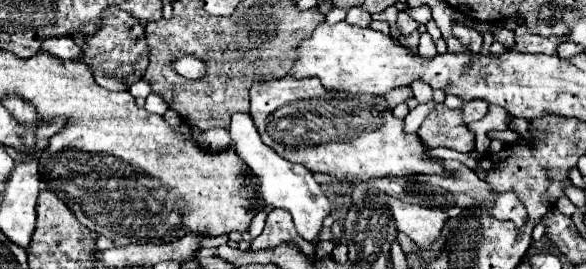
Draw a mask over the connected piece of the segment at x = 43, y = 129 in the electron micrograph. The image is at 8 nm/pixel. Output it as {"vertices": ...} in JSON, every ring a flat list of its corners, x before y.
{"vertices":[[57,118,55,122,51,124,43,124,39,122,37,128,35,128,35,134,37,134,37,142,35,142,35,150,43,150,47,146,47,138,51,134,55,134,55,130,59,130,59,126,63,124,63,118]]}

